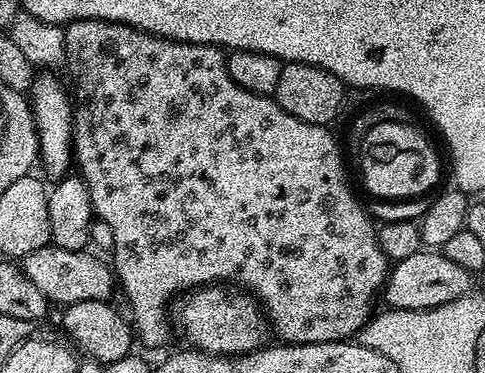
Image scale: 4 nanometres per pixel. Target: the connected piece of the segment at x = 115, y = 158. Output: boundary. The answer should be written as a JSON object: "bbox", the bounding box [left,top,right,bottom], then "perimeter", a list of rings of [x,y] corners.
{"bbox":[64,19,392,347],"perimeter":[[[77,19],[75,23],[65,24],[64,30],[64,67],[70,70],[70,79],[74,82],[72,155],[76,167],[82,170],[79,171],[80,178],[86,183],[95,216],[102,227],[112,229],[112,270],[121,291],[123,289],[130,302],[129,314],[132,316],[132,331],[137,342],[146,347],[164,346],[170,339],[170,331],[172,335],[172,327],[168,322],[168,308],[172,300],[195,287],[211,285],[233,285],[253,296],[260,304],[272,331],[274,327],[283,344],[341,343],[353,340],[371,319],[375,310],[374,298],[377,300],[385,287],[392,263],[380,249],[376,223],[366,216],[365,209],[350,192],[350,183],[342,168],[342,151],[330,129],[321,123],[300,121],[300,117],[292,117],[292,113],[285,111],[277,99],[257,95],[236,85],[236,81],[228,77],[226,55],[221,47],[209,47],[203,43],[178,43],[175,39],[162,39],[159,35],[137,31],[123,23],[109,23],[99,19]]]}

